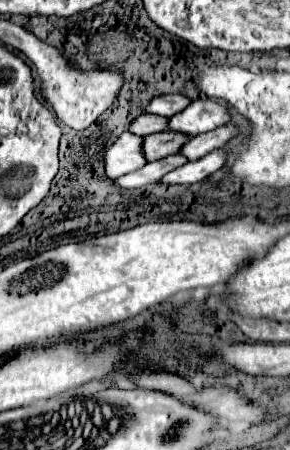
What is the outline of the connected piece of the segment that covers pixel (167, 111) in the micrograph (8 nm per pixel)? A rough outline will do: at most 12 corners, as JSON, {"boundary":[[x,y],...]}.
{"boundary":[[157,95],[143,111],[173,117],[191,101],[183,95]]}

